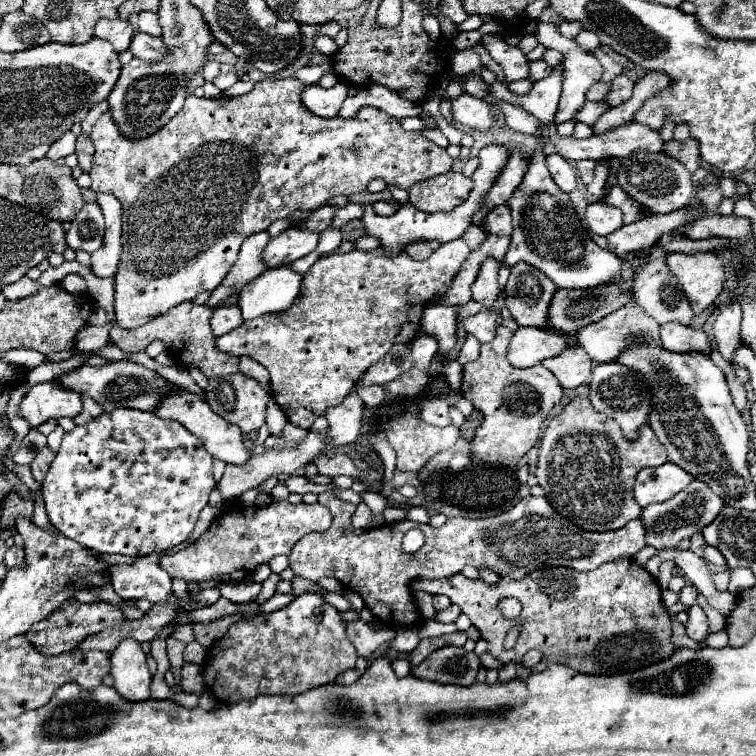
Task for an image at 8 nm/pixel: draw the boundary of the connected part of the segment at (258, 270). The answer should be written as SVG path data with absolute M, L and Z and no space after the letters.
M258 232L258 234L252 234L248 240L244 240L236 264L232 266L224 282L210 294L210 298L206 300L206 306L216 308L224 304L230 296L238 294L250 280L254 280L266 270L266 264L262 262L262 252L268 240L270 240L268 232Z

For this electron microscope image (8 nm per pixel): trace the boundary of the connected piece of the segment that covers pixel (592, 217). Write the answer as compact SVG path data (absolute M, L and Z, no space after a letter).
M596 202L590 204L586 210L586 220L588 220L588 228L596 234L596 236L608 236L614 230L622 228L622 212L614 206L608 206L606 202Z

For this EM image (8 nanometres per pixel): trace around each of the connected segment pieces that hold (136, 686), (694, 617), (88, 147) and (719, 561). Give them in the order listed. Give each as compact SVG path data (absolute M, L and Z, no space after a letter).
M124 640L110 654L114 690L128 702L142 702L150 698L152 674L146 666L146 654L136 640Z
M694 604L688 608L688 624L686 624L686 634L696 640L702 642L708 636L708 618L704 614L704 610Z
M80 134L78 136L78 144L76 144L76 156L78 156L78 166L84 170L84 172L90 172L92 168L92 158L94 158L94 144L92 144L92 138L86 136L86 134Z
M706 546L706 550L704 550L704 560L708 560L708 562L714 564L714 566L724 566L724 564L726 564L722 552L720 552L718 548L714 548L714 546Z

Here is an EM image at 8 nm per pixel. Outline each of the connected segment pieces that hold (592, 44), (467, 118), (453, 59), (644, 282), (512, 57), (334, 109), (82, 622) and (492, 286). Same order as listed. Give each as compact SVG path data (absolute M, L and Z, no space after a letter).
M580 30L580 34L574 38L584 50L588 50L588 52L594 52L598 46L600 46L600 42L596 40L596 34L592 34L592 32L588 32L588 30Z
M460 94L452 100L452 118L476 130L488 130L494 124L492 108L484 100L468 94Z
M472 48L453 53L449 58L449 64L451 74L455 77L462 77L464 74L478 71L486 83L491 85L496 80L494 72L482 64L480 57Z
M654 246L650 248L650 260L642 262L640 270L634 276L634 300L648 312L648 316L652 316L658 324L668 324L668 322L680 322L680 324L690 324L694 318L694 312L676 280L676 276L672 276L668 272L666 266L666 252L662 252L662 248Z
M484 34L480 42L484 42L488 54L502 66L508 82L524 80L530 76L528 60L518 46L508 46L500 34Z
M318 84L310 86L304 90L302 94L302 102L304 106L314 112L316 116L322 118L336 118L340 112L342 102L346 100L346 86L344 84L336 84L334 88L322 88Z
M66 600L58 610L54 610L48 618L44 618L42 622L34 624L26 636L28 642L44 656L58 656L62 652L70 652L74 648L80 646L80 642L92 634L98 634L114 624L122 624L126 622L126 616L112 604L106 602L92 602L92 604L84 604L78 600Z
M492 256L482 262L478 278L472 284L472 300L482 302L484 306L492 306L498 300L500 290L498 290L498 280L496 278L498 278L500 266L502 264Z

